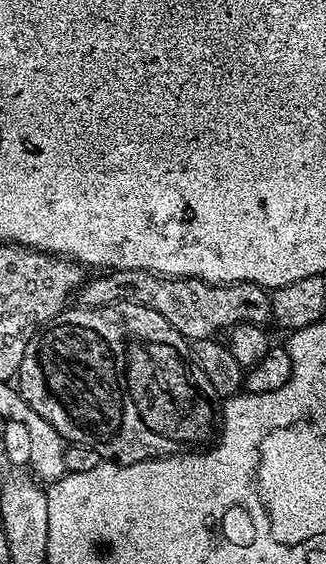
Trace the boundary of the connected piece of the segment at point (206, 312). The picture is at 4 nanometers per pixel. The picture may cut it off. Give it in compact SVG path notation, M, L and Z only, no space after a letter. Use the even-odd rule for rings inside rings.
M112 270L97 275L99 278L87 281L76 295L78 306L107 306L113 302L139 302L164 316L176 332L180 332L187 340L214 338L217 330L229 331L236 325L248 324L265 327L271 321L270 297L265 289L251 282L234 282L230 286L211 286L195 278L167 278L160 274L143 270Z

